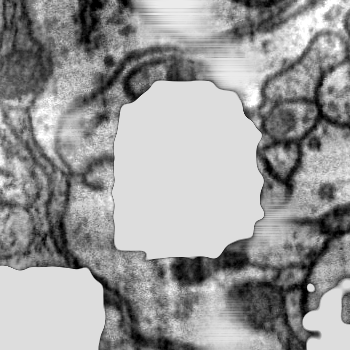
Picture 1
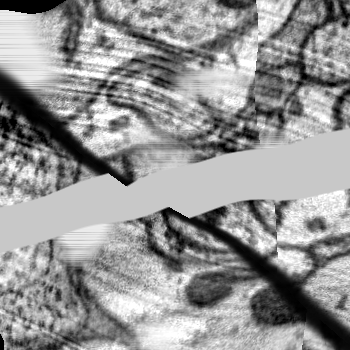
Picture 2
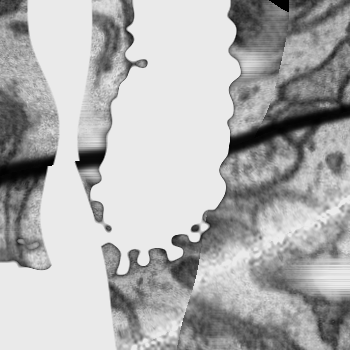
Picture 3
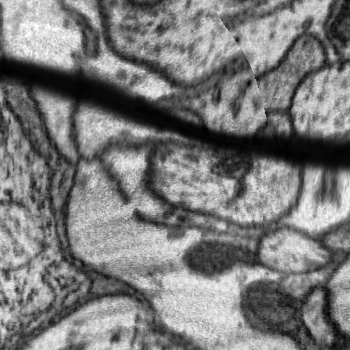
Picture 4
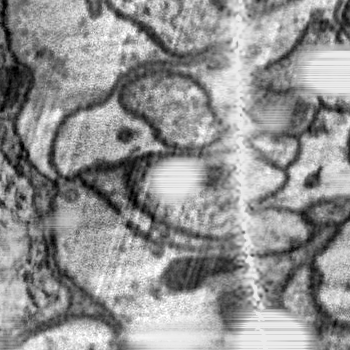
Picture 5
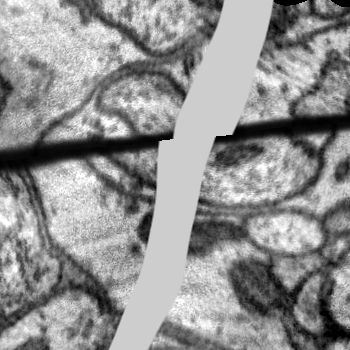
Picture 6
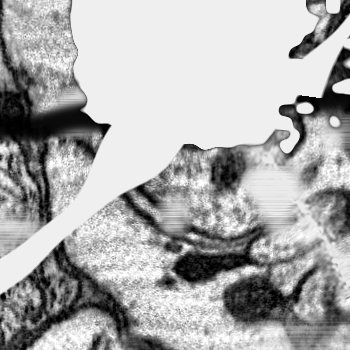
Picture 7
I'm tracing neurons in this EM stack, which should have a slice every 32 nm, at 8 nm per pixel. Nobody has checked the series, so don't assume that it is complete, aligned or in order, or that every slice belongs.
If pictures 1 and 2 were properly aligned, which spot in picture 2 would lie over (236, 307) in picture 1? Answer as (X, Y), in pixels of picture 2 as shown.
(263, 310)

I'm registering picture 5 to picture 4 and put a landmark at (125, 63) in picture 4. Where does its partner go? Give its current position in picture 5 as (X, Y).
(122, 21)

